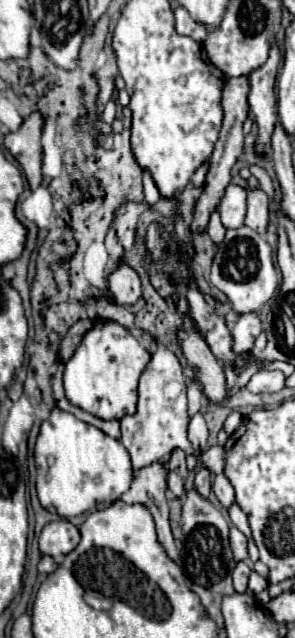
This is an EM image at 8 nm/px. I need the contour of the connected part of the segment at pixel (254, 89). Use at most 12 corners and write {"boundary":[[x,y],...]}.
{"boundary":[[279,50],[249,74],[249,112],[255,154],[271,154],[277,124]]}

